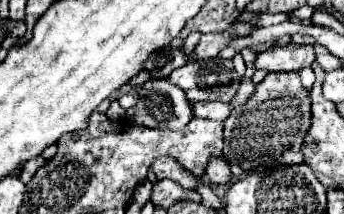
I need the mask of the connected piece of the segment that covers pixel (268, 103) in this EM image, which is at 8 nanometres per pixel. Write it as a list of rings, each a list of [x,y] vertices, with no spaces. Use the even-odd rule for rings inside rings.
[[[268,73],[268,77],[256,85],[254,97],[244,105],[232,109],[230,117],[224,121],[224,153],[222,157],[230,165],[240,165],[246,171],[262,171],[272,161],[288,165],[302,163],[302,137],[310,127],[310,95],[302,87],[298,73]]]

